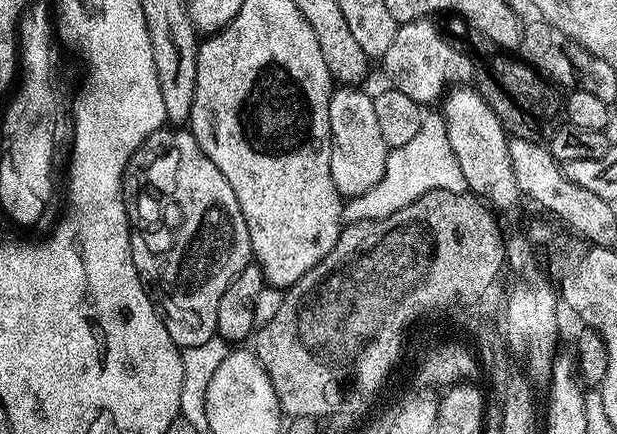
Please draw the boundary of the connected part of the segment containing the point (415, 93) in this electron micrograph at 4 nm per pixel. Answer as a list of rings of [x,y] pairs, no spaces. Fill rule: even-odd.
[[[421,18],[415,22],[401,23],[392,39],[392,48],[388,48],[384,65],[390,73],[393,85],[404,96],[423,104],[437,103],[455,84],[466,84],[475,77],[476,62],[466,54],[461,54],[436,27],[430,18]]]

